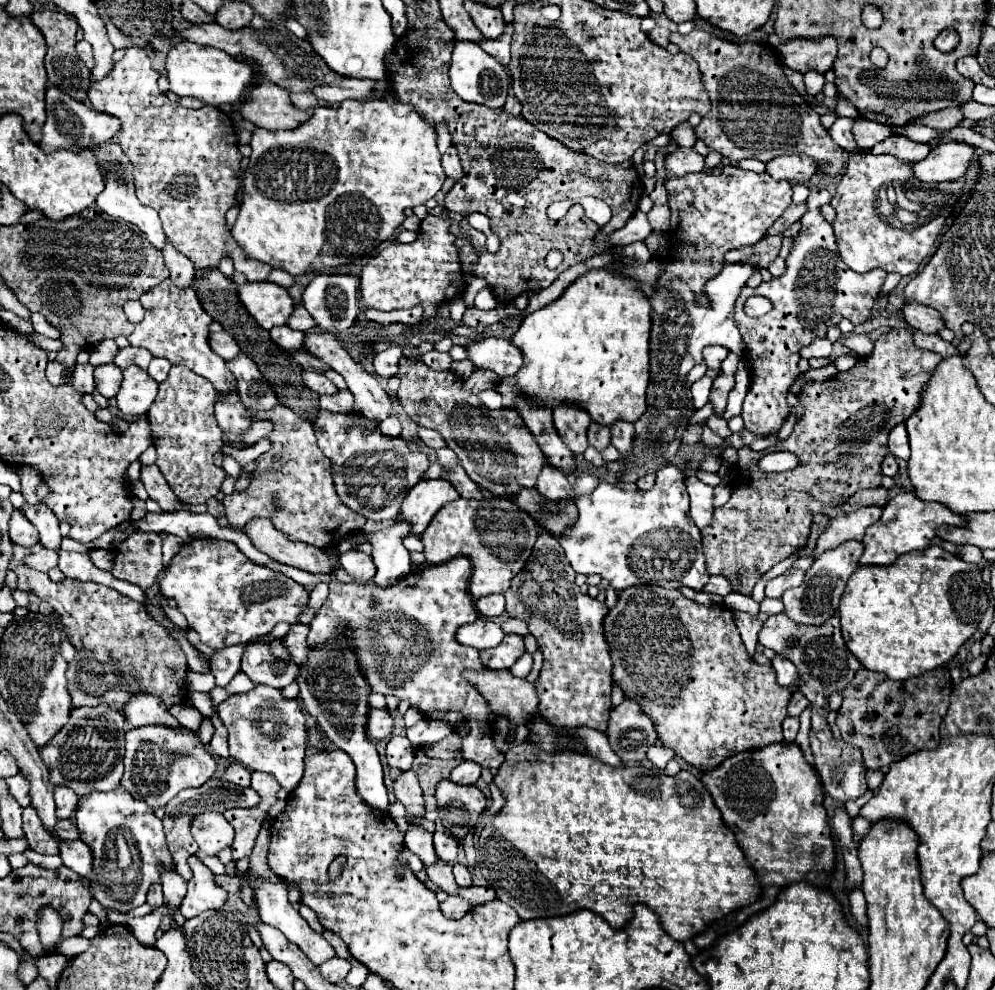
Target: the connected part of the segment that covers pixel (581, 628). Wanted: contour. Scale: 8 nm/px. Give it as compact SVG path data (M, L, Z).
M541 533L529 561L525 563L523 571L511 579L511 589L505 593L507 613L509 617L521 619L529 625L529 633L537 639L539 649L543 653L543 667L539 679L535 681L535 689L539 697L539 713L555 727L565 727L565 729L589 727L605 733L607 715L611 711L611 687L613 687L613 679L611 679L613 661L603 631L603 619L609 613L609 609L607 605L601 607L597 599L583 595L575 585L575 575L577 573L561 553L559 539L555 539L551 533Z

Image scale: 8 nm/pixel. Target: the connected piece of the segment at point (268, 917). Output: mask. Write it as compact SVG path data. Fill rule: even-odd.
M255 879L253 881L253 891L255 891L255 901L259 905L259 917L263 919L263 923L279 929L291 943L295 943L315 965L325 963L327 959L335 957L335 949L323 939L323 935L315 933L307 921L299 915L299 911L287 901L287 887L283 881L279 883L271 883L271 881L263 881L263 879Z

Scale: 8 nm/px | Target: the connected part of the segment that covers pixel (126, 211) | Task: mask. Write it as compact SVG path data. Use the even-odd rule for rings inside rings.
M107 143L107 147L95 147L93 153L95 153L95 157L97 157L99 167L101 167L103 173L105 173L105 191L97 197L97 201L95 201L97 207L99 207L101 211L105 211L107 215L115 217L115 219L123 219L123 221L127 221L127 223L137 225L137 227L147 235L149 243L151 243L155 249L163 251L163 247L167 245L167 237L165 237L165 233L163 233L161 219L159 219L159 215L157 215L155 209L149 209L149 207L145 207L145 205L139 203L139 199L137 199L137 195L135 195L133 171L131 171L131 163L129 163L127 155L123 155L123 151L121 151L121 147L119 147L117 143Z

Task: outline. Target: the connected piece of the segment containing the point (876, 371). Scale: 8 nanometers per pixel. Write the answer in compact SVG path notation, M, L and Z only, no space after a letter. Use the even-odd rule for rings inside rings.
M891 329L889 333L883 333L883 335L875 341L873 353L871 353L869 357L861 357L853 369L849 369L849 371L845 371L845 373L837 373L837 377L827 379L827 381L823 381L823 383L817 383L817 381L815 381L815 383L811 383L811 389L805 387L803 393L797 397L799 403L801 403L803 409L805 409L803 419L797 421L795 431L785 439L785 441L787 441L787 451L793 451L795 455L799 455L801 467L799 467L799 469L793 469L793 471L785 471L785 473L765 473L765 471L761 471L759 465L757 465L757 455L755 455L755 451L751 451L749 447L743 447L743 449L739 451L739 469L741 469L741 475L745 473L743 469L749 467L749 469L751 469L751 473L749 473L751 479L749 479L749 485L733 489L731 499L729 499L727 505L717 507L717 509L713 511L713 521L711 521L711 539L713 539L713 541L707 541L707 529L701 531L705 567L707 567L709 575L715 575L715 573L717 573L717 575L723 575L723 577L727 577L727 579L731 581L731 587L733 587L735 593L751 595L751 589L755 587L755 583L757 583L773 565L777 565L779 561L787 559L799 545L803 545L803 543L807 541L807 537L809 537L809 527L811 527L811 515L815 513L815 511L807 511L807 507L815 507L815 503L845 503L851 495L855 495L857 491L861 491L861 489L865 489L865 487L867 487L867 489L881 487L881 477L883 477L883 475L881 475L881 471L879 471L879 465L881 465L883 457L887 455L887 437L889 437L889 433L891 433L891 427L895 427L897 423L905 423L905 421L919 409L919 405L921 405L921 391L923 391L925 383L931 379L933 371L937 369L937 365L939 365L941 361L943 361L943 357L941 357L939 353L933 353L933 351L927 351L927 349L917 347L917 345L913 343L913 333L911 333L911 331L907 331L907 329Z

